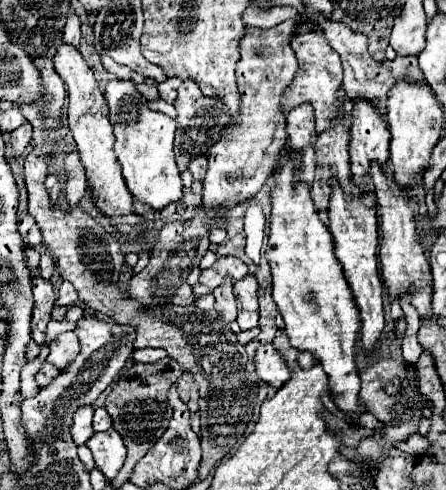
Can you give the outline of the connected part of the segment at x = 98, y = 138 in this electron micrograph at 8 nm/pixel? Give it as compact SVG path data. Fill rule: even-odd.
M62 44L62 48L58 48L58 56L54 58L54 64L58 68L60 78L68 86L68 126L76 140L82 166L86 168L86 180L88 180L88 188L92 190L94 206L110 220L110 224L120 234L124 234L126 240L136 240L146 230L146 220L134 212L134 206L132 206L134 198L126 188L126 182L122 178L122 166L118 164L118 158L114 156L114 150L112 150L114 134L112 134L112 124L108 120L106 98L92 70L86 66L82 54L74 46Z

